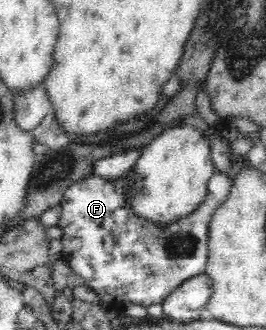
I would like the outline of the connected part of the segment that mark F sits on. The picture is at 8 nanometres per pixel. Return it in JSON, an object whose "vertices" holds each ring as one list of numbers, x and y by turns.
{"vertices":[[131,172,125,177,117,179,116,181,107,181,102,177,94,176,92,173,82,181,70,185,70,187,68,187,68,189,66,189,64,192,60,203,62,206,62,215,59,221,59,226,62,228,62,236,59,239,62,241,62,253,60,257,62,257,71,267,72,272,76,273,76,275,79,274,80,277,84,279,86,287,90,287,90,289,94,290,97,296,100,297,101,303,105,306,114,305,114,301,116,301,116,303,126,303,126,301,130,301,130,303,136,303,136,305,142,305,142,307,148,307,148,305,152,305,153,303,162,303,162,301,164,301,164,299,166,299,170,293,172,293,179,285,182,285,183,281,186,281,195,275,204,274,209,258,209,223,211,222,214,213,217,212,217,209,228,199,232,187,232,180,226,174,214,172,210,178,210,181,208,182,207,196,203,201,203,204,198,207,197,210,194,210,188,217,182,218,179,223,176,222,167,225,165,228,160,228,160,226,152,224,148,222,148,220,144,221,144,219,136,216,136,214,132,212,130,204,126,202,126,193,128,193,128,187,130,187,127,177,130,174]]}

